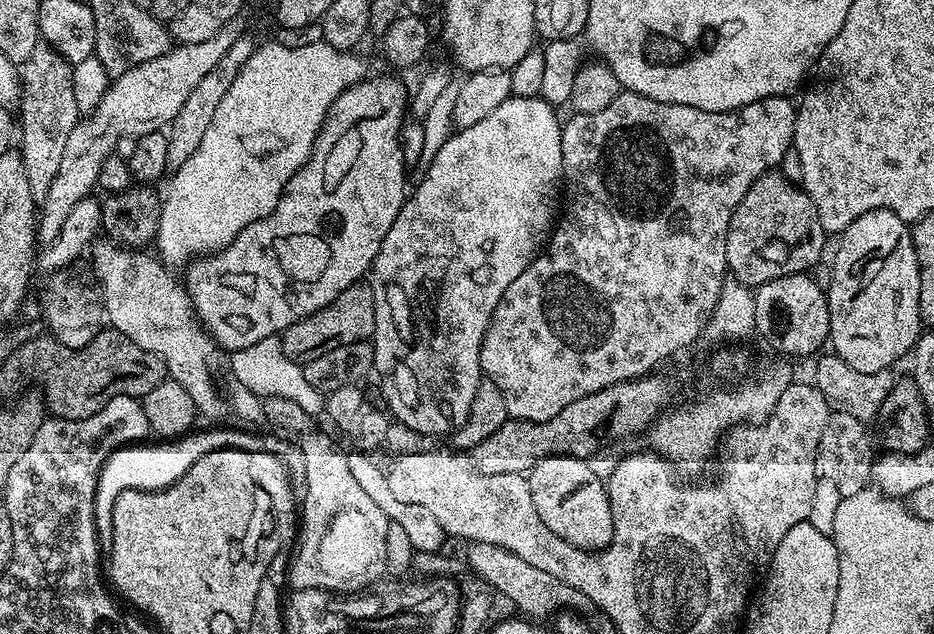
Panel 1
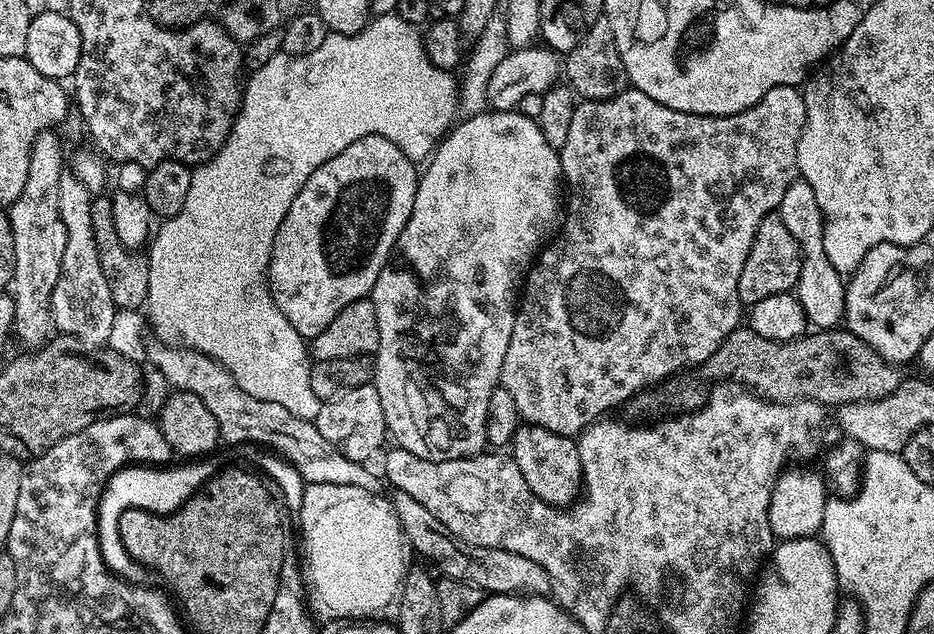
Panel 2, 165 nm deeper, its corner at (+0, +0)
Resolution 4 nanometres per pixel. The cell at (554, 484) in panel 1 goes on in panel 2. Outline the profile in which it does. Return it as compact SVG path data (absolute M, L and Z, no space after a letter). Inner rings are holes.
M521 423L512 439L510 455L536 497L556 507L569 507L579 499L584 471L579 445L573 437L554 434L537 424Z

